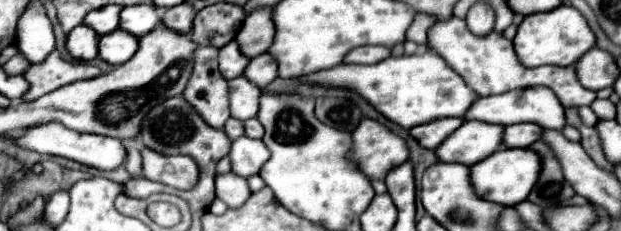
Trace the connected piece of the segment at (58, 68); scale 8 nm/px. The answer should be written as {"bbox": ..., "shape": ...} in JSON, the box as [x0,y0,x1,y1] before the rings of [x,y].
{"bbox":[21,49,101,101],"shape":[[[55,49],[49,53],[49,57],[39,63],[31,65],[25,71],[25,79],[29,81],[29,91],[21,97],[21,101],[33,101],[39,99],[45,93],[51,93],[63,85],[81,81],[81,79],[93,79],[101,75],[101,69],[83,61],[65,61],[61,53]]]}

